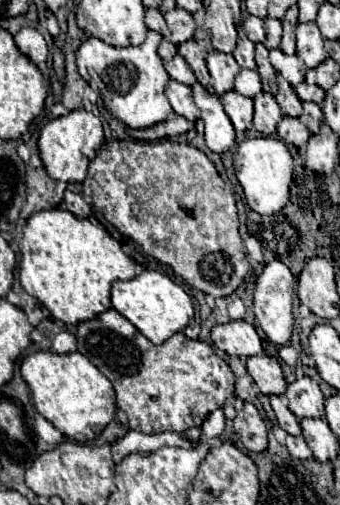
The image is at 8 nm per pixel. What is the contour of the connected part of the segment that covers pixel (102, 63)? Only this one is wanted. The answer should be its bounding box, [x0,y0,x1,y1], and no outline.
[76,30,174,130]

